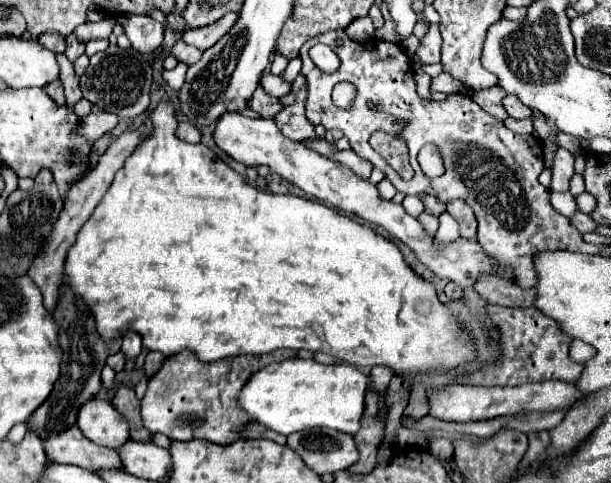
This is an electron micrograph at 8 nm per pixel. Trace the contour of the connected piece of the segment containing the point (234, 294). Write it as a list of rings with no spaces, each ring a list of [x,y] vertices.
[[[162,99],[154,111],[150,111],[152,131],[144,137],[144,141],[134,149],[134,153],[126,159],[124,167],[116,173],[114,183],[108,193],[94,209],[90,219],[80,227],[74,245],[68,249],[64,261],[64,283],[72,289],[74,295],[82,297],[90,307],[96,319],[96,331],[104,341],[124,337],[130,329],[142,337],[142,345],[150,351],[160,351],[166,357],[188,349],[196,353],[200,361],[218,361],[228,355],[246,355],[246,353],[270,353],[276,349],[308,349],[308,351],[324,351],[336,357],[342,363],[350,363],[356,367],[374,367],[388,365],[394,373],[430,373],[434,369],[456,367],[474,357],[474,349],[468,343],[470,335],[464,335],[450,309],[438,301],[436,289],[432,283],[422,281],[402,259],[400,249],[378,235],[374,229],[356,223],[354,219],[338,213],[334,207],[326,207],[318,201],[310,201],[296,195],[276,195],[270,191],[262,191],[252,187],[230,169],[222,159],[216,157],[212,149],[204,143],[186,143],[176,135],[178,129],[178,103],[176,99]]]

